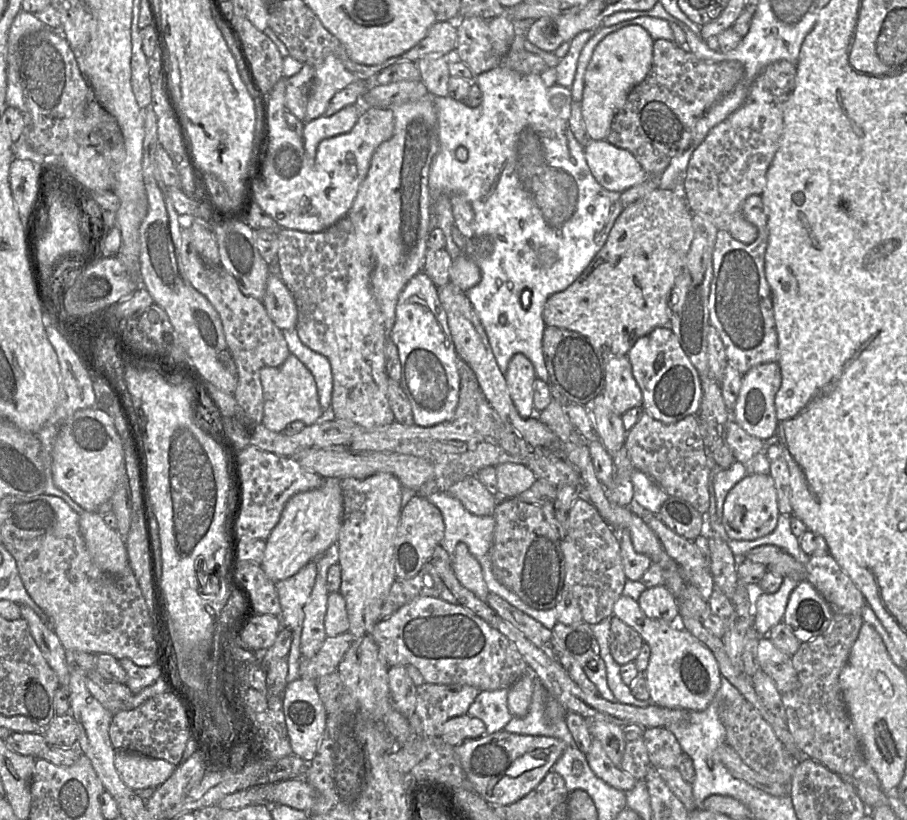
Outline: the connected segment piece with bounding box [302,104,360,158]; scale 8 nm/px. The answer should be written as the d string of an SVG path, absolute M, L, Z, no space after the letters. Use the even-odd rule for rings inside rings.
M350 104L331 116L303 121L302 139L306 153L314 158L318 144L325 138L349 132L360 116L360 107Z

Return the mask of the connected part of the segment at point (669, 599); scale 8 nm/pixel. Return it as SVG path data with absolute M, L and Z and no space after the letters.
M664 585L645 589L637 600L643 613L650 619L677 624L680 617L679 604Z

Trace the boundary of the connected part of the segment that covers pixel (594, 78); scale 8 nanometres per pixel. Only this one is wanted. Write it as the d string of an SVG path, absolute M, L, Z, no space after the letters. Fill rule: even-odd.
M638 25L621 28L607 35L594 49L588 65L583 98L582 118L591 140L606 140L615 115L623 108L630 91L649 73L653 61L654 40Z

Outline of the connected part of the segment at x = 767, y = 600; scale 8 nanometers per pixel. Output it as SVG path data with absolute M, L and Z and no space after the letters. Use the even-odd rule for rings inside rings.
M784 577L775 593L763 593L756 602L755 629L759 637L767 636L773 626L783 621L789 596L798 582Z

